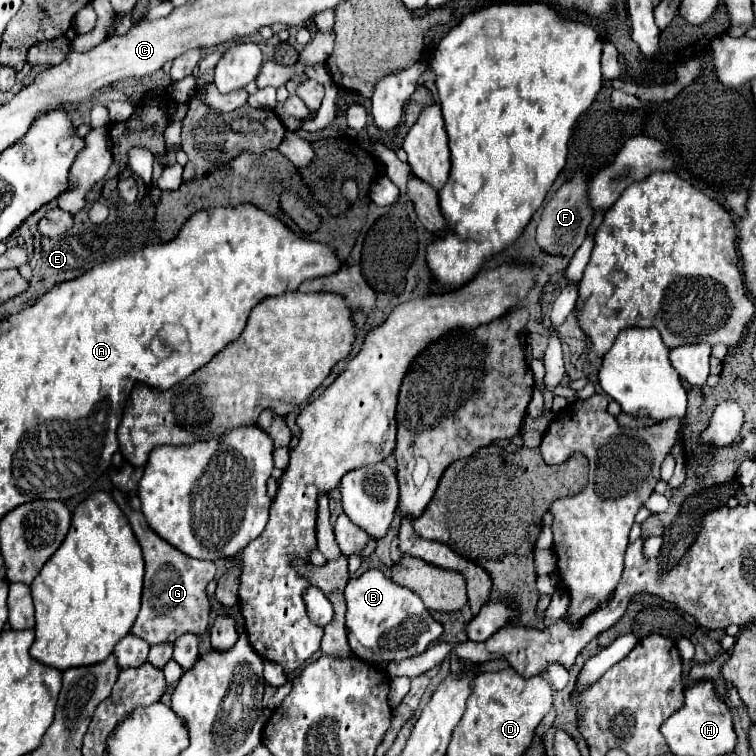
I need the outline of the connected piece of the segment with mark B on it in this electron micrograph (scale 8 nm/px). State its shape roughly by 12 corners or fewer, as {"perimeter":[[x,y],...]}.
{"perimeter":[[370,569],[348,581],[358,655],[416,657],[444,633],[416,593]]}

